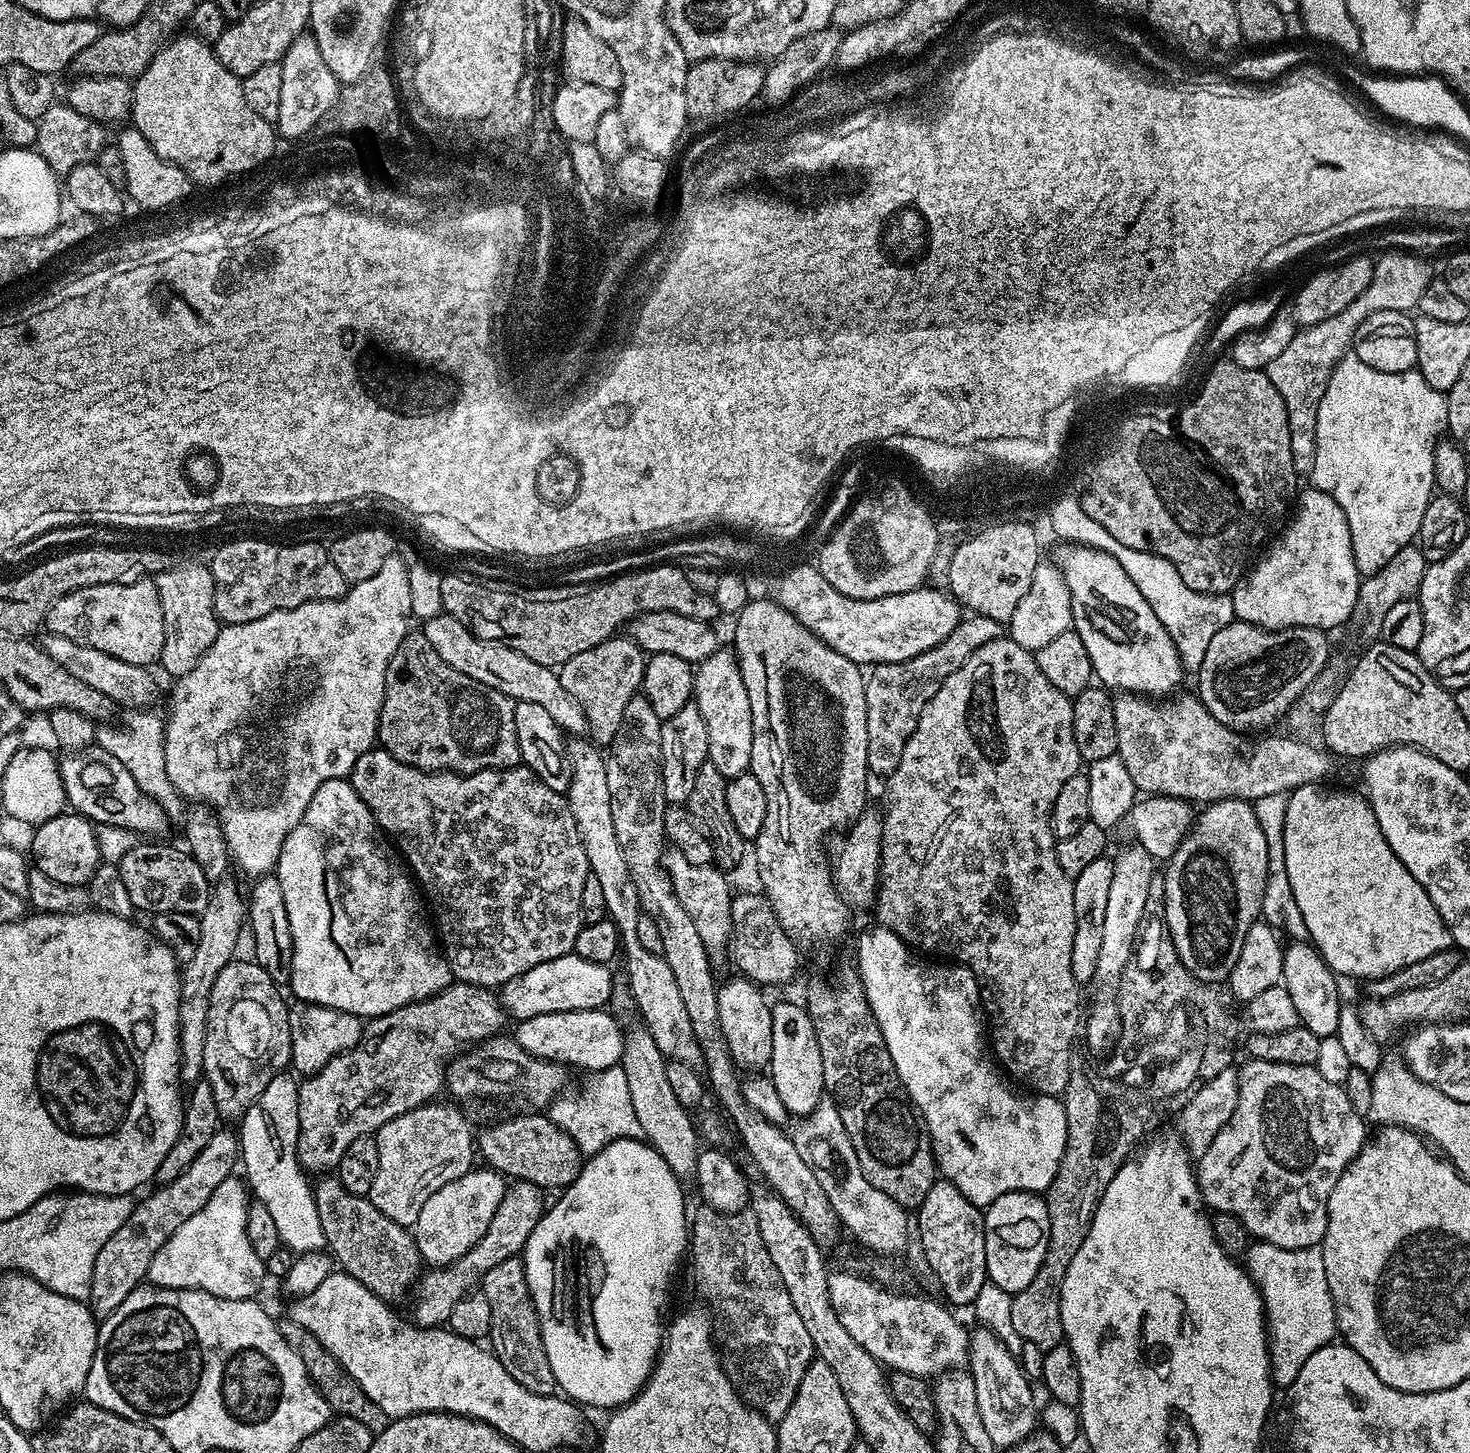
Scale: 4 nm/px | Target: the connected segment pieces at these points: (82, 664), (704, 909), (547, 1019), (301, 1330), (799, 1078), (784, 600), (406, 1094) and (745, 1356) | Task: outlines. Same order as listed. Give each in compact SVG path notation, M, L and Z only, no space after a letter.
M48 634L45 637L45 640L42 640L44 652L50 654L50 658L54 658L54 662L62 666L62 670L67 670L70 674L74 674L74 678L86 682L86 686L94 686L94 690L106 694L106 698L110 698L117 705L151 705L148 703L156 692L156 680L148 673L151 671L145 665L122 662L122 658L114 658L102 650L94 650L90 646L79 644L65 636Z
M671 846L665 847L662 857L664 870L672 879L672 892L686 906L686 910L692 913L698 934L706 946L709 954L725 951L732 935L732 898L733 889L728 889L728 880L719 867L712 864L695 864L686 862L681 852Z
M599 1008L538 1014L515 1025L514 1039L522 1046L522 1050L543 1060L557 1060L559 1064L567 1064L573 1069L585 1068L583 1071L588 1074L601 1072L617 1067L622 1058L626 1032L620 1029L615 1018L611 1011Z
M284 1316L282 1318L277 1321L279 1333L282 1334L282 1338L286 1339L286 1344L298 1354L303 1365L306 1366L309 1379L322 1394L323 1400L328 1404L329 1411L335 1415L354 1418L356 1422L366 1426L374 1436L381 1433L390 1422L390 1418L385 1412L380 1411L374 1402L370 1402L366 1398L363 1390L350 1378L345 1368L329 1355L314 1335L310 1334L305 1327L294 1322L291 1317Z
M772 1004L772 1025L774 1026L774 1050L770 1075L774 1086L778 1089L778 1095L782 1098L782 1106L786 1106L789 1117L803 1118L809 1116L818 1106L820 1100L825 1099L824 1071L822 1070L822 1050L818 1050L818 1042L814 1034L814 1022L810 1018L807 1007L800 1004Z
M800 564L777 582L770 596L806 626L806 630L826 642L826 646L838 650L838 654L861 666L875 666L906 662L906 658L914 658L938 646L938 642L958 626L962 609L956 599L947 591L928 587L890 594L886 598L855 600L834 590L819 567Z
M459 982L449 984L437 996L407 1004L381 1016L371 1017L364 1024L364 1035L353 1048L338 1054L330 1063L322 1066L322 1070L299 1081L300 1133L296 1157L300 1160L301 1168L308 1174L331 1173L339 1169L342 1154L346 1154L350 1142L375 1134L382 1126L386 1126L386 1122L398 1118L398 1114L406 1114L435 1101L439 1097L436 1095L439 1094L440 1088L442 1092L445 1087L444 1074L448 1065L469 1046L479 1046L493 1036L503 1033L504 1018L506 1019L505 1008L493 989Z
M700 1206L690 1216L690 1260L691 1256L697 1290L709 1300L707 1303L717 1317L724 1316L728 1327L724 1344L722 1340L724 1373L748 1407L779 1422L794 1401L814 1353L810 1334L766 1252L758 1218L751 1210L722 1214Z

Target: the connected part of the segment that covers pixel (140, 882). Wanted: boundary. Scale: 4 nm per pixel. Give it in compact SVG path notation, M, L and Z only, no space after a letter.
M138 842L126 850L126 854L122 854L118 867L123 885L130 894L130 902L137 913L177 912L199 917L201 912L208 909L210 882L202 874L202 866L198 866L192 853L180 848L172 844Z

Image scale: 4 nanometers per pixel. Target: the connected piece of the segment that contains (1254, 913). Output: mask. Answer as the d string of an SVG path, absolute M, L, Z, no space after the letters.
M1214 800L1205 808L1208 809L1201 816L1199 813L1195 817L1188 835L1166 861L1165 868L1168 869L1163 869L1162 872L1162 915L1164 925L1174 942L1174 950L1178 950L1178 958L1182 958L1182 966L1186 966L1192 976L1205 984L1219 985L1227 981L1230 970L1234 970L1234 962L1238 962L1238 953L1242 950L1242 938L1246 938L1246 930L1250 930L1250 926L1261 919L1260 903L1266 886L1268 851L1266 834L1262 834L1256 809L1249 801Z

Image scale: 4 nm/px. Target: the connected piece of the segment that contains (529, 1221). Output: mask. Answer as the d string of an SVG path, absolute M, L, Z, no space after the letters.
M515 1181L505 1189L502 1202L498 1202L498 1210L494 1210L494 1218L490 1218L490 1226L486 1226L486 1234L478 1238L476 1245L466 1250L462 1258L433 1267L417 1279L414 1295L411 1297L411 1319L416 1327L439 1328L447 1325L450 1310L454 1310L454 1305L462 1298L477 1291L483 1285L486 1274L494 1270L494 1266L506 1262L506 1258L514 1258L523 1253L530 1234L534 1234L534 1226L538 1226L540 1217L546 1211L546 1203L544 1204L542 1196L543 1191L536 1184Z

